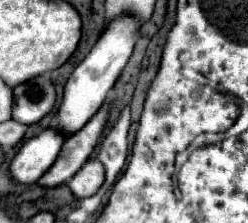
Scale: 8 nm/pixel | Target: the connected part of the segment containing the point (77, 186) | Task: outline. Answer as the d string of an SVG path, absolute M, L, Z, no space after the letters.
M90 158L80 168L80 172L72 180L68 180L70 190L80 200L88 198L88 196L94 196L102 184L104 184L104 170L102 170L102 164L96 158Z

